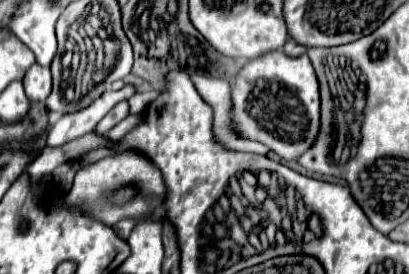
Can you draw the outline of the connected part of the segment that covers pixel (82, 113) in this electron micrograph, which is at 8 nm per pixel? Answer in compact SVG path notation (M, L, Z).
M124 84L120 90L106 90L100 98L96 98L90 106L60 116L60 120L54 124L54 128L48 132L48 146L60 146L72 138L78 138L78 134L86 134L88 130L94 130L94 126L102 120L104 114L110 112L118 102L128 100L136 94L134 84Z

